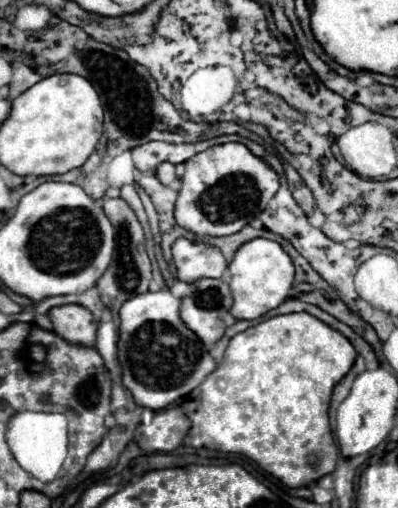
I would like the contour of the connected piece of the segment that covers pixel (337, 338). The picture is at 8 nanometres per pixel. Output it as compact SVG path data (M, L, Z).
M309 313L277 315L237 333L225 349L223 363L179 405L191 419L185 443L223 453L241 453L289 487L305 487L319 481L337 463L337 447L327 415L331 393L351 369L355 357L357 353L347 337Z

